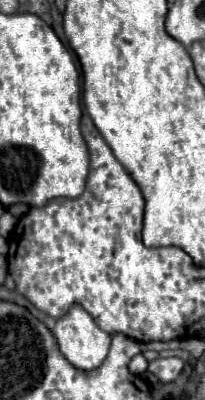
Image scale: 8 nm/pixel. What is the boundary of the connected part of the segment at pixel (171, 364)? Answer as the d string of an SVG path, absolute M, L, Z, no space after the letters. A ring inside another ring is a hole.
M168 357L168 359L156 359L156 361L152 361L150 365L148 365L148 369L162 381L162 383L170 383L170 381L174 381L180 373L182 373L182 369L184 369L184 365L186 365L186 361L182 361L180 357Z

